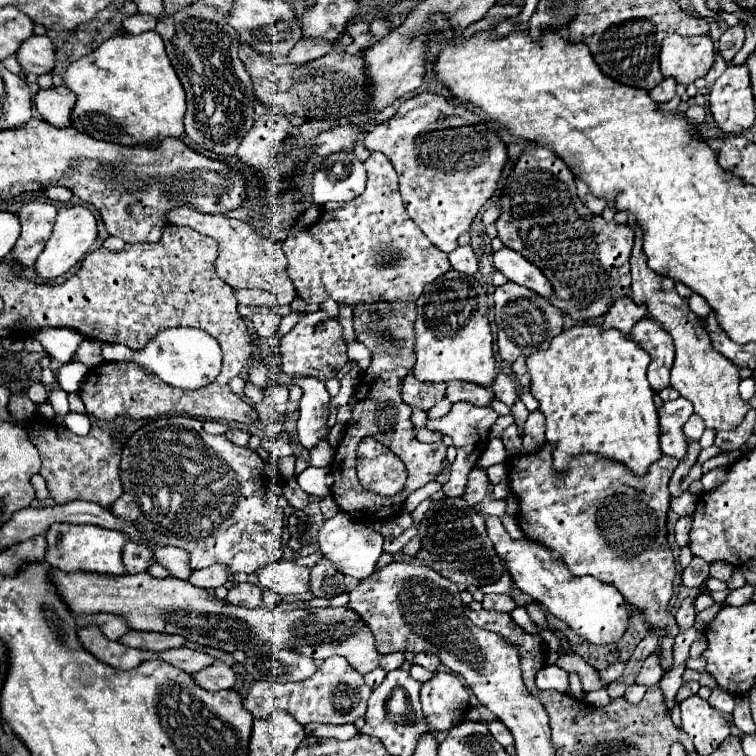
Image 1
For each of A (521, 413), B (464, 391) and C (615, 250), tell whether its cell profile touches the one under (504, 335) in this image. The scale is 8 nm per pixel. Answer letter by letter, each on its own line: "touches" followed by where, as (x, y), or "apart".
A: apart
B: apart
C: touches (555, 306)

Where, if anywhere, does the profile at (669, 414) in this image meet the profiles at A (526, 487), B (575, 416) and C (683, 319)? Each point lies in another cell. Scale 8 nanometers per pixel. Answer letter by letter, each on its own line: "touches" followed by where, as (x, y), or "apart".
A: touches (671, 456)
B: touches (660, 431)
C: touches (690, 401)

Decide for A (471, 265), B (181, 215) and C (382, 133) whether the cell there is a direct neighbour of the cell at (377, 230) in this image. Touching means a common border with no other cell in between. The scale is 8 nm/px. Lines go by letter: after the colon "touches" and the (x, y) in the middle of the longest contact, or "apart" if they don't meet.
A: touches (448, 261)
B: touches (286, 263)
C: touches (405, 205)

